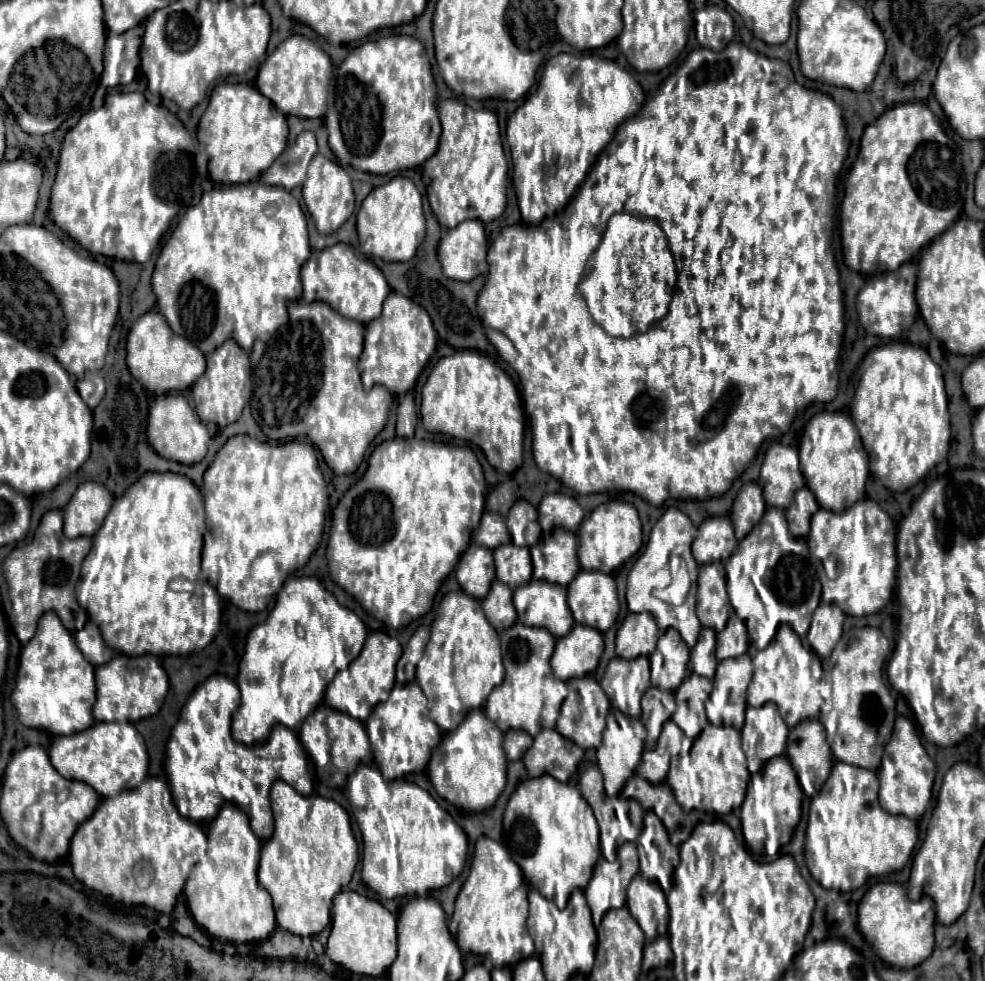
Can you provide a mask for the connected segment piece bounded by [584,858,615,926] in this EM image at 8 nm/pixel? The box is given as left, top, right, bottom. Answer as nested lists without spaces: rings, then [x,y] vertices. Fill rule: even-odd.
[[[600,858],[596,868],[594,868],[594,876],[590,880],[590,884],[586,886],[584,894],[586,894],[586,900],[588,900],[588,906],[592,910],[592,916],[594,916],[594,924],[598,926],[602,916],[608,912],[611,908],[611,894],[613,881],[610,880],[610,864]]]

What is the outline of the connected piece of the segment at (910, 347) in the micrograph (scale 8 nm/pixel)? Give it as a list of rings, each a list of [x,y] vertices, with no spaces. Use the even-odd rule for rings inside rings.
[[[892,342],[874,347],[858,367],[862,373],[849,414],[868,452],[869,470],[884,488],[892,492],[906,492],[938,462],[942,462],[950,448],[950,414],[942,370],[926,350],[908,342]]]

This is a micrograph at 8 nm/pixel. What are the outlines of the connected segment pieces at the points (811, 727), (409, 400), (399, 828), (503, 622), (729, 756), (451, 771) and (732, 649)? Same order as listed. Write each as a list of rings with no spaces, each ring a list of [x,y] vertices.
[[[804,720],[798,726],[794,726],[788,734],[786,756],[790,758],[790,762],[796,770],[796,776],[798,776],[798,782],[800,782],[804,794],[814,796],[820,790],[820,786],[826,782],[830,768],[832,768],[832,752],[830,752],[830,746],[826,742],[824,726],[818,720]]]
[[[406,394],[398,404],[398,422],[396,422],[396,436],[398,438],[412,438],[416,428],[416,408],[412,394]]]
[[[360,766],[352,778],[348,778],[348,800],[352,812],[356,814],[358,826],[362,830],[364,852],[362,852],[362,880],[380,896],[426,896],[430,890],[448,886],[466,864],[468,840],[464,830],[452,820],[452,816],[438,806],[428,790],[404,780],[384,780],[380,770],[374,766]]]
[[[500,580],[492,584],[492,590],[482,600],[482,608],[488,622],[496,630],[506,630],[508,626],[516,622],[516,608],[512,604],[512,588],[504,586],[504,582]]]
[[[708,724],[694,740],[690,752],[679,760],[672,760],[666,782],[670,784],[678,804],[690,810],[703,808],[707,812],[725,815],[740,808],[750,772],[746,768],[746,756],[742,752],[740,731],[726,726]]]
[[[480,708],[470,710],[466,720],[454,732],[446,734],[432,752],[428,778],[434,790],[444,800],[464,810],[482,812],[492,808],[506,786],[506,754],[502,742],[502,730],[492,720],[488,720]]]
[[[732,614],[728,626],[716,636],[716,658],[718,660],[736,658],[748,652],[750,652],[750,640],[748,640],[746,626],[736,614]]]

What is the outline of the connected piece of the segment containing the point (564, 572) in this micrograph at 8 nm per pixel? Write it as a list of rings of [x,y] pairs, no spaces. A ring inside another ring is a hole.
[[[555,530],[530,548],[533,565],[532,577],[536,580],[568,586],[580,572],[576,556],[576,536],[566,530]]]

